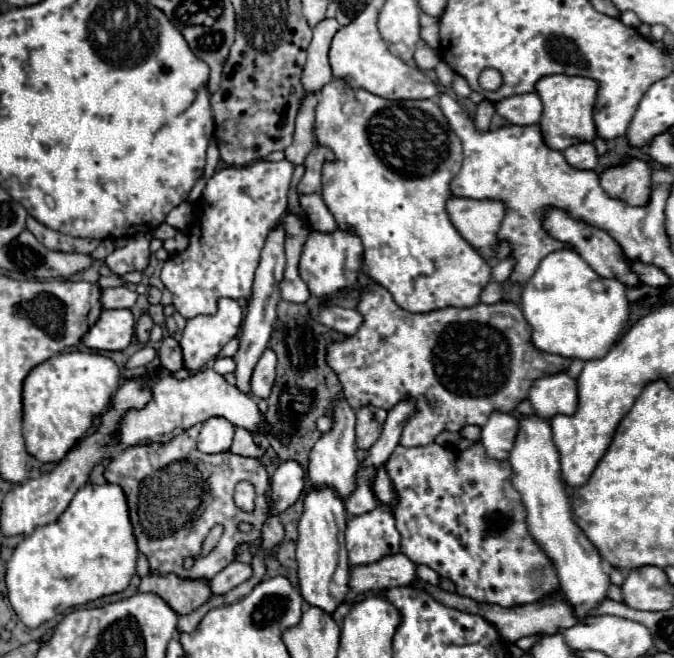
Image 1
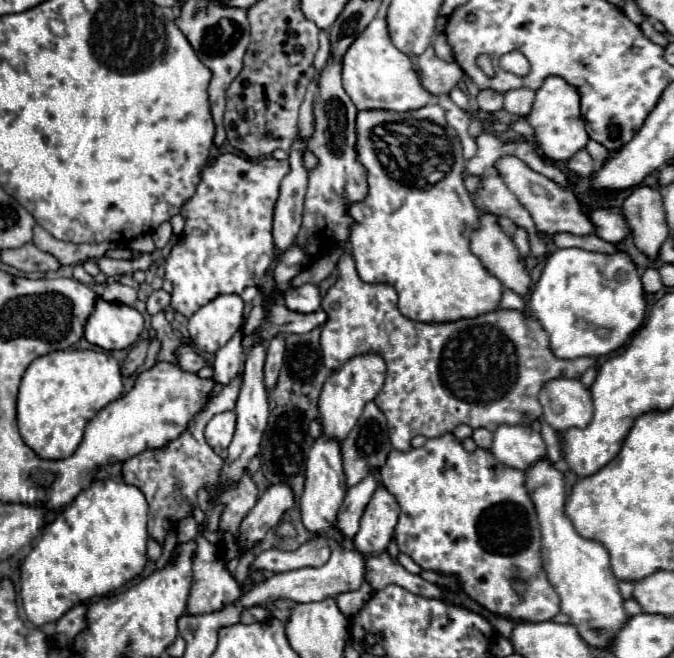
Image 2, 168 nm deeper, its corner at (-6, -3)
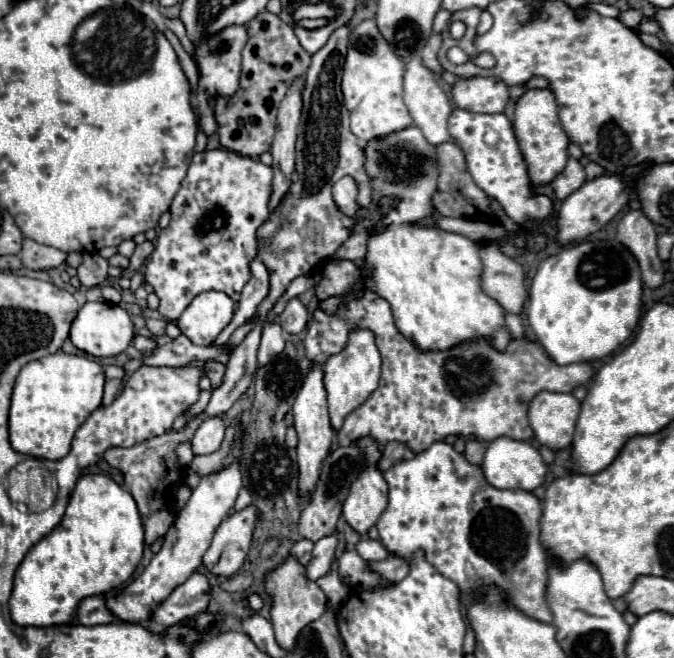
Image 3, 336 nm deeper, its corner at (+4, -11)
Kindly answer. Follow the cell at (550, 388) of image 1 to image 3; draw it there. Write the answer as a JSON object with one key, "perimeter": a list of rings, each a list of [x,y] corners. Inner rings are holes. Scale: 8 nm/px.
{"perimeter":[[[540,392],[528,410],[536,440],[552,450],[564,450],[572,444],[580,402],[572,394]]]}

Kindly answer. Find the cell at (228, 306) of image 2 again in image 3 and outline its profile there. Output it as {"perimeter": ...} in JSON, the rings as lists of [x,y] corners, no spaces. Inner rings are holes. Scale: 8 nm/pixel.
{"perimeter":[[[208,290],[188,304],[178,318],[178,328],[186,338],[198,346],[208,346],[230,324],[234,316],[234,302],[228,294]]]}

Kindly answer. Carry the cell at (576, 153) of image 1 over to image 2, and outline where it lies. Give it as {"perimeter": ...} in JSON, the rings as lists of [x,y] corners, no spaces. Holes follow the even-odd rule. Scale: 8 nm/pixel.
{"perimeter":[[[578,150],[566,164],[572,172],[580,174],[580,176],[590,176],[596,170],[596,162],[592,160],[592,156],[588,154],[588,150]]]}

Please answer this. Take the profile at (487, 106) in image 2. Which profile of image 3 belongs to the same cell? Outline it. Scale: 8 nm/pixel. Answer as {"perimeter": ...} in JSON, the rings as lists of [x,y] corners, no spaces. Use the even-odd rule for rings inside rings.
{"perimeter":[[[496,76],[458,78],[452,84],[452,100],[458,108],[468,112],[504,112],[510,102],[508,86]]]}

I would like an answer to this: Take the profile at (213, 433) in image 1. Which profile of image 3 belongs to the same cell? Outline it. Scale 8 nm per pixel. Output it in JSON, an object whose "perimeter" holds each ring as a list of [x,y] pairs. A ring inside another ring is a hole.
{"perimeter":[[[212,416],[204,420],[194,436],[192,436],[192,452],[194,454],[212,454],[220,448],[224,438],[224,420],[220,416]]]}

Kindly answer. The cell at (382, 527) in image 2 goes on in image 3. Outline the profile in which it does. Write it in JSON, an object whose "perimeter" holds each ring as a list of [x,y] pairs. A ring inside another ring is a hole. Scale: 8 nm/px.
{"perimeter":[[[362,436],[354,444],[364,452],[364,466],[362,466],[358,478],[350,486],[350,492],[348,492],[348,496],[346,496],[344,504],[342,504],[342,514],[344,514],[346,522],[358,534],[366,534],[376,524],[380,514],[386,510],[386,504],[388,504],[388,484],[386,484],[382,472],[378,470],[378,462],[382,458],[382,450],[380,450],[378,442],[374,438],[370,438],[370,436]]]}

